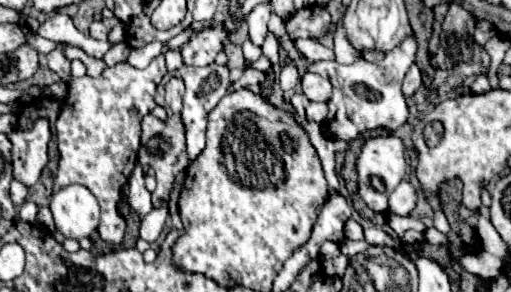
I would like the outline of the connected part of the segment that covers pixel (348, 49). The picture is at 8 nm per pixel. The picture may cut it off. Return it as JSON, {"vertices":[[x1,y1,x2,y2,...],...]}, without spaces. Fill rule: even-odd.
{"vertices":[[342,22,336,24,336,32,334,32,334,52,336,52,336,62,340,62,340,64,352,64,354,60,360,58,360,52,348,40]]}

